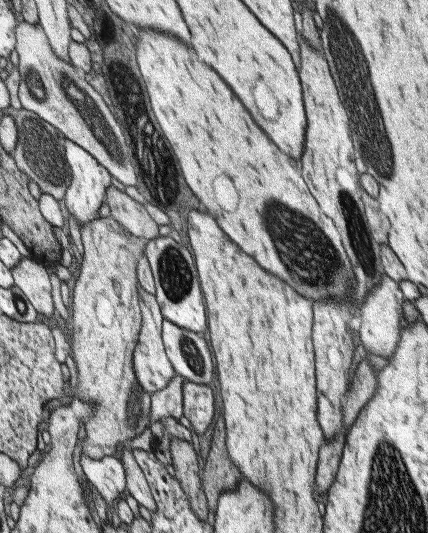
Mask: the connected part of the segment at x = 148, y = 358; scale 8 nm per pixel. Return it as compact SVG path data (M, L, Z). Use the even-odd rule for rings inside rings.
M140 287L140 340L134 360L140 388L148 394L162 390L175 375L161 339L161 315L155 296Z

